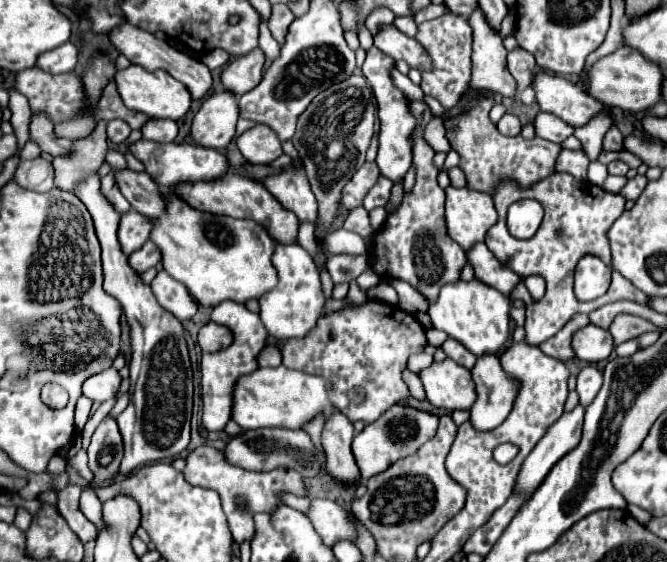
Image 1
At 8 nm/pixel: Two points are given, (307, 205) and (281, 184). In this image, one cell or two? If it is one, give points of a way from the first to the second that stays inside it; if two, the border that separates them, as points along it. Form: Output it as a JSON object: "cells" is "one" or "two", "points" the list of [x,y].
{"cells":"one","points":[[287,193]]}

